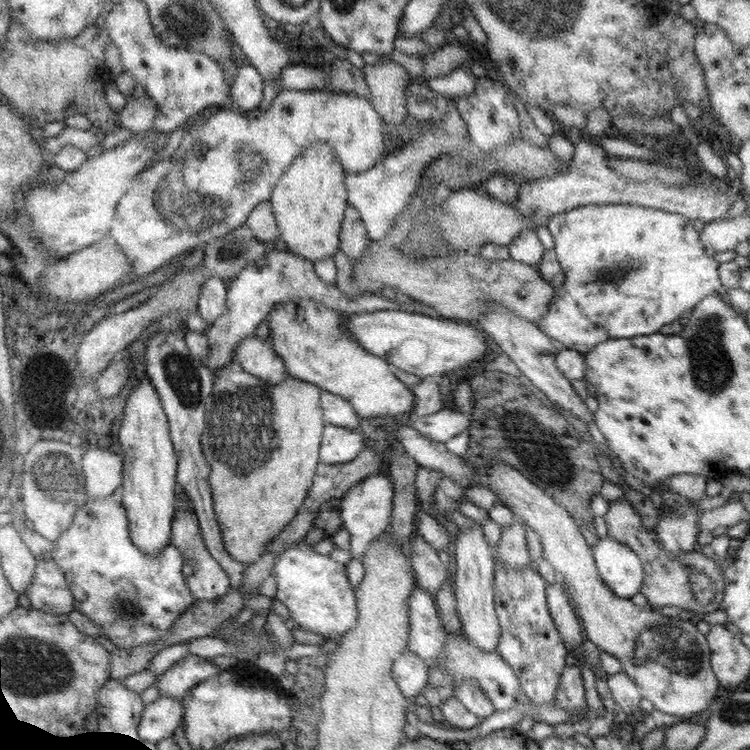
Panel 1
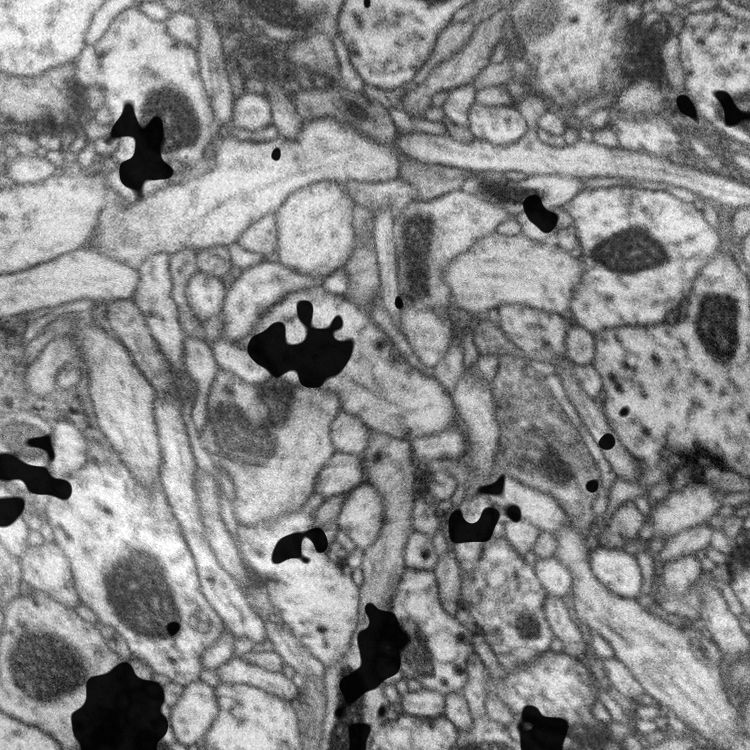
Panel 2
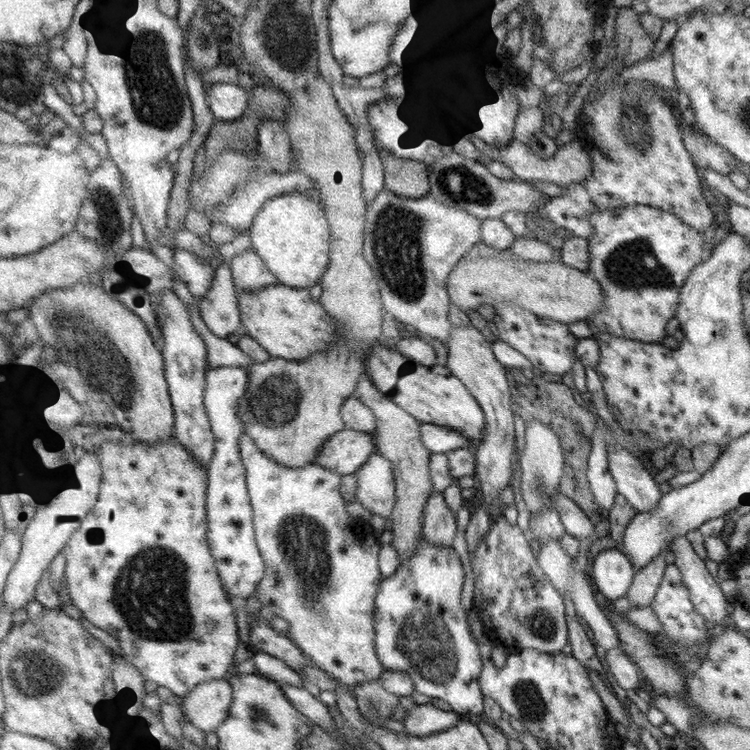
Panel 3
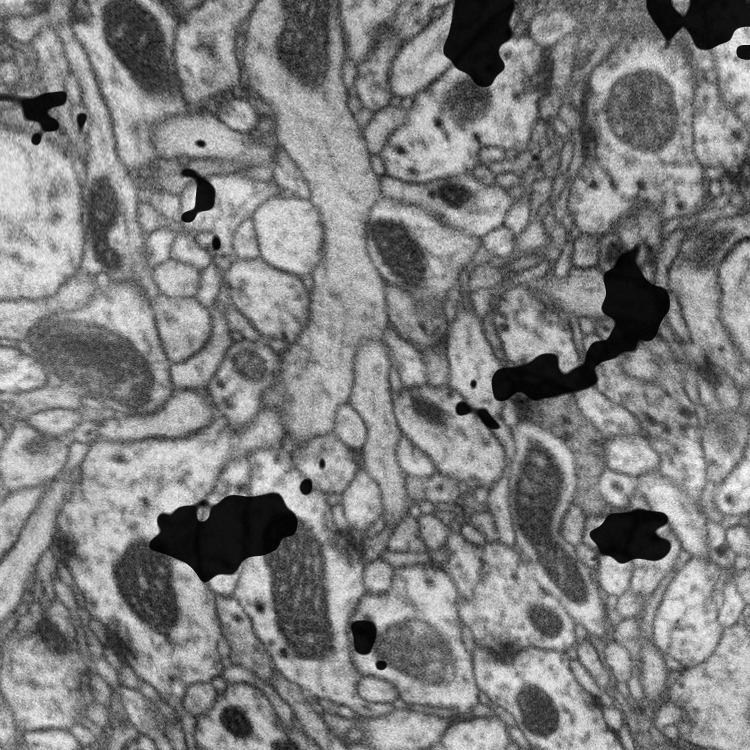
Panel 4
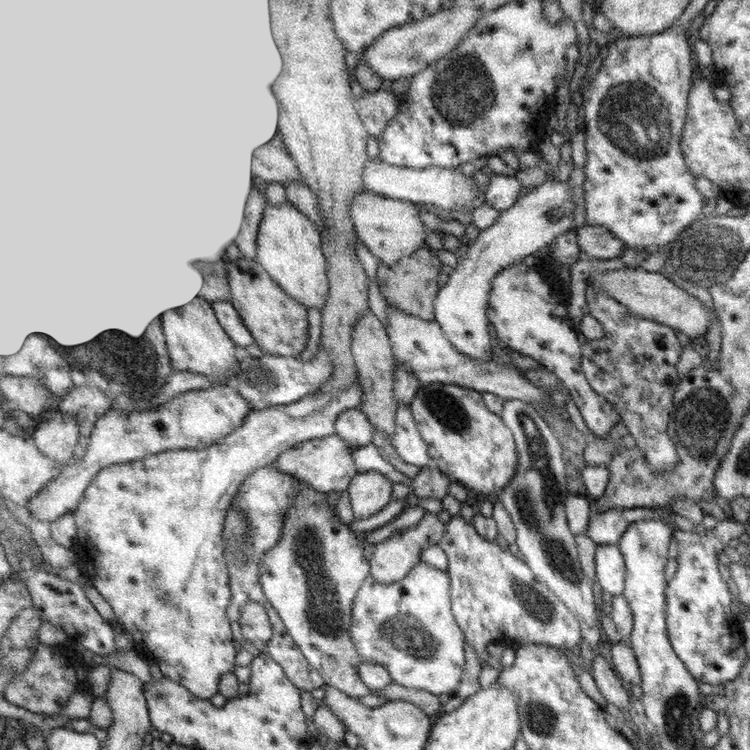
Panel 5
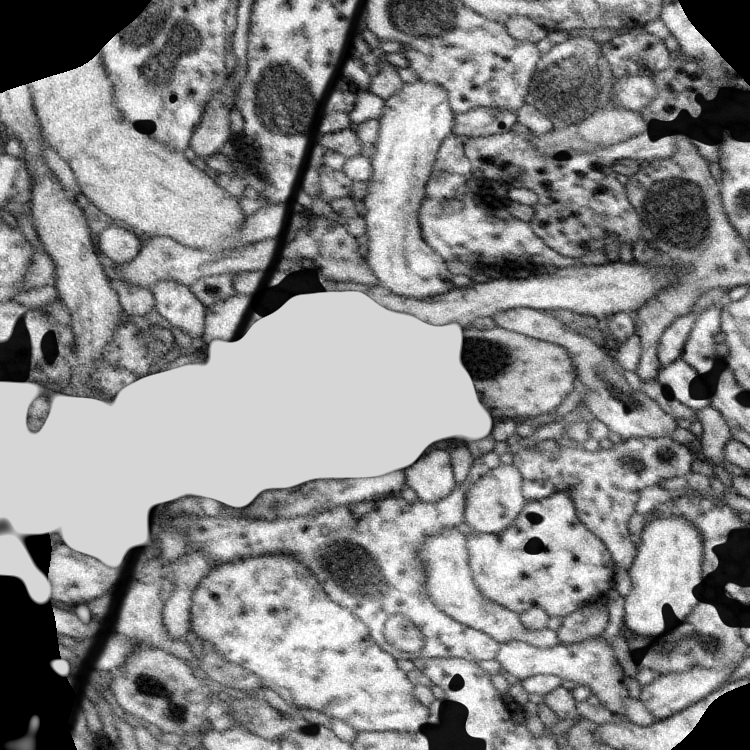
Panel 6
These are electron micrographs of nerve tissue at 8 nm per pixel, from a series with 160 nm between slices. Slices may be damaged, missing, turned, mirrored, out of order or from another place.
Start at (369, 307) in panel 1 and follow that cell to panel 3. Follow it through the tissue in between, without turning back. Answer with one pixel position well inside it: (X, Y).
(249, 273)

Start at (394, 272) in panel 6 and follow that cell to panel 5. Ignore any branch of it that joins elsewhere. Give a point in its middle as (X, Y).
(460, 306)

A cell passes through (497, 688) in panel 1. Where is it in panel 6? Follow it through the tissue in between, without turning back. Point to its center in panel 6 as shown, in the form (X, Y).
(546, 558)

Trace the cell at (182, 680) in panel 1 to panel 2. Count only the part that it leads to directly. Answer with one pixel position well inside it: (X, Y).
(236, 670)

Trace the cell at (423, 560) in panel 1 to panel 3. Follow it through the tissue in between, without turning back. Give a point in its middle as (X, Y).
(438, 524)

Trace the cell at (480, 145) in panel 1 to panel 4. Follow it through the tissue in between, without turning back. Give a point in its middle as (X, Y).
(491, 93)

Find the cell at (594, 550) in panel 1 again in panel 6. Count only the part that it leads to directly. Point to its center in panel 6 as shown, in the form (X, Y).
(682, 382)

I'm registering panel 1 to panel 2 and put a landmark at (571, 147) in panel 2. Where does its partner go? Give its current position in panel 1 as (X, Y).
(562, 146)

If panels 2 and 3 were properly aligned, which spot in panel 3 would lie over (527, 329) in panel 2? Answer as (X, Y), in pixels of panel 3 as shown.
(526, 340)

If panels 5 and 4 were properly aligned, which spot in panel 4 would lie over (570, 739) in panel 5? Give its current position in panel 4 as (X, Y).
(569, 734)

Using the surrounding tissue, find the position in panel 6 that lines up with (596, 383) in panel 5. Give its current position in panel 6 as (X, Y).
(564, 251)

